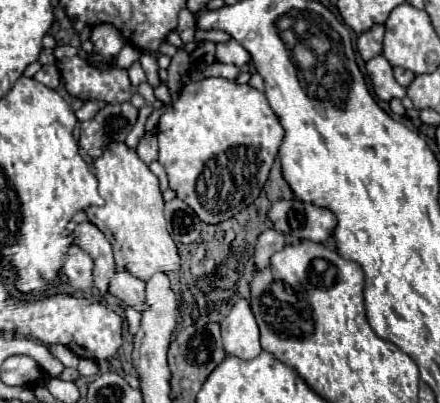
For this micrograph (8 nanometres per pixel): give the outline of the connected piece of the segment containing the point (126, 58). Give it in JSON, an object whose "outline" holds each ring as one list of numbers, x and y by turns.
{"outline":[[125,44,125,46,119,52,119,57,117,57,117,67,119,69,129,69,131,65,140,58,140,52,130,44]]}

